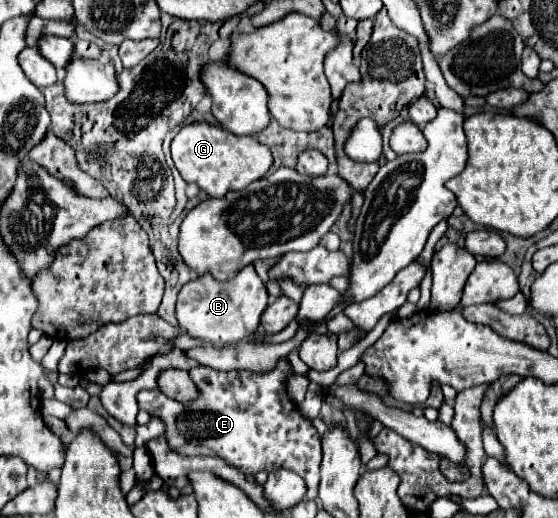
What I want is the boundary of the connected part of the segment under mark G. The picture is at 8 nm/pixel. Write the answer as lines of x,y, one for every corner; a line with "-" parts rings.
190,123
172,139
172,161
186,183
196,183
210,197
222,199
228,191
240,191
264,177
272,165
272,153
256,137
236,137
210,123

